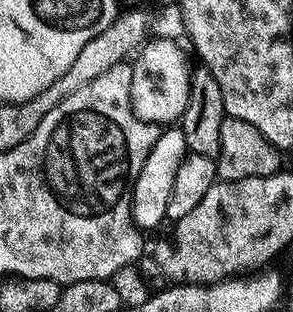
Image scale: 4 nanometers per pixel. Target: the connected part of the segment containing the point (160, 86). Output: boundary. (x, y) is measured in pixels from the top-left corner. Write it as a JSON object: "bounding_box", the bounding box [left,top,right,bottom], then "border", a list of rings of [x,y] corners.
{"bounding_box":[131,37,193,127],"border":[[[155,37],[148,40],[138,50],[131,65],[131,106],[141,120],[148,121],[151,125],[167,127],[178,122],[189,103],[193,69],[192,66],[187,66],[187,57],[179,44],[178,40],[170,37]]]}

